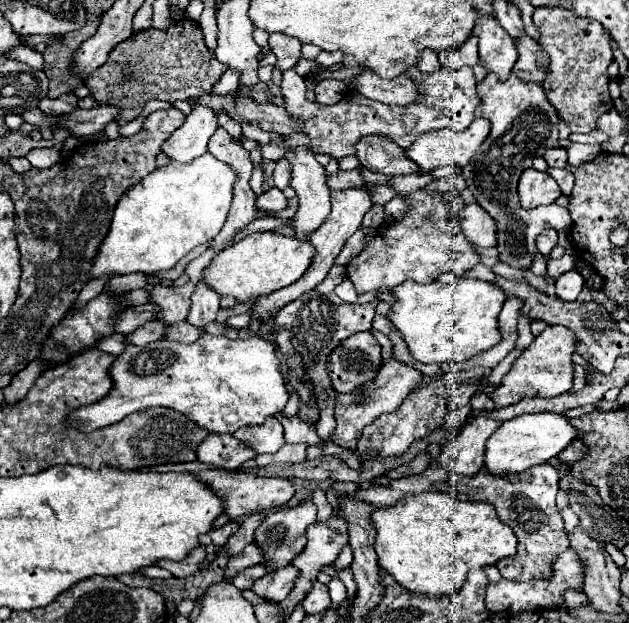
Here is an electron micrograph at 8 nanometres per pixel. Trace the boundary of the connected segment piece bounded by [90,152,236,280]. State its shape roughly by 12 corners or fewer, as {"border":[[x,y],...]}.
{"border":[[168,162],[118,200],[90,280],[168,270],[226,222],[234,170]]}

